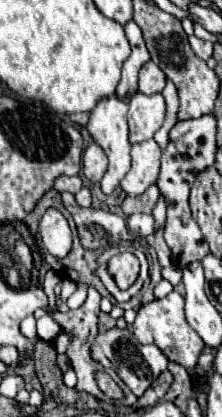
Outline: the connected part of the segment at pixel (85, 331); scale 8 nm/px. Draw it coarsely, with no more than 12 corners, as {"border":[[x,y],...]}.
{"border":[[86,288],[86,302],[54,320],[70,334],[66,356],[78,376],[78,390],[96,398],[100,364],[88,348],[98,334],[100,294]]}

